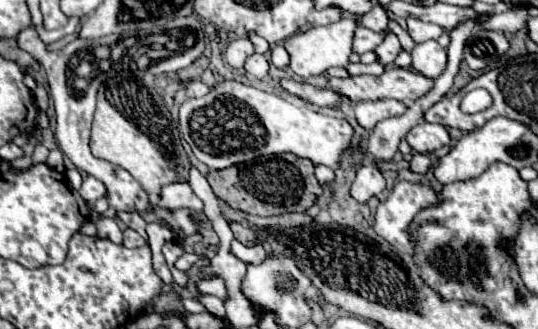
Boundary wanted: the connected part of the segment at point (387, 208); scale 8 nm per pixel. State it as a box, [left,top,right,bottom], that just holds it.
[373,181,439,255]

